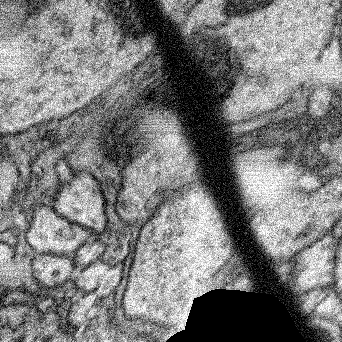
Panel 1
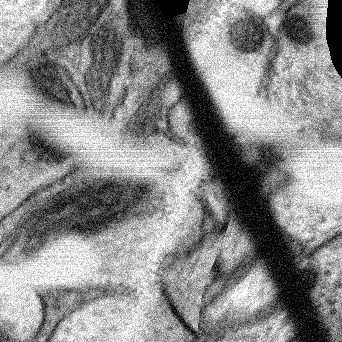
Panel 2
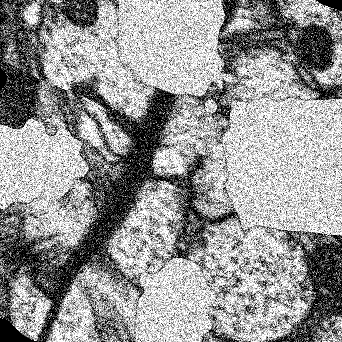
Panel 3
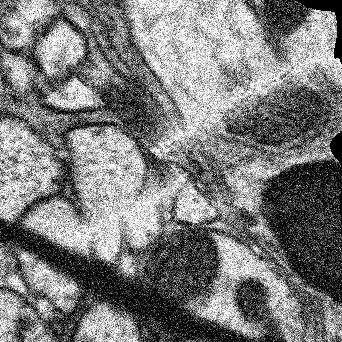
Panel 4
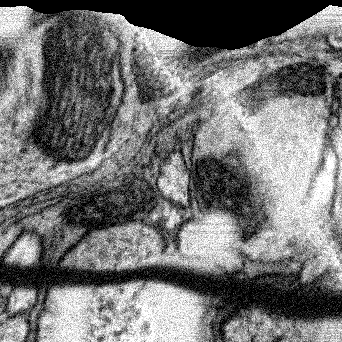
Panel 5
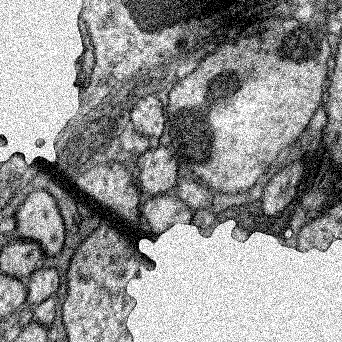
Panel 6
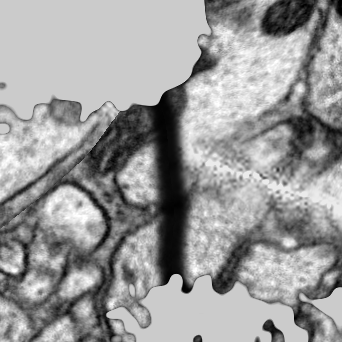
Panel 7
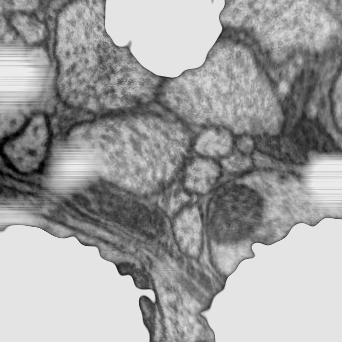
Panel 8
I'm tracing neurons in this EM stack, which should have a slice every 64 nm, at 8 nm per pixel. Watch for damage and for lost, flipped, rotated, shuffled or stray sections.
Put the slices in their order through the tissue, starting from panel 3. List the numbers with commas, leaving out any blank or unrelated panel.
3, 2, 7, 6, 8, 4, 5, 1

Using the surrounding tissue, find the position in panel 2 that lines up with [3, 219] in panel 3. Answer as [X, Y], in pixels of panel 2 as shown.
[57, 35]

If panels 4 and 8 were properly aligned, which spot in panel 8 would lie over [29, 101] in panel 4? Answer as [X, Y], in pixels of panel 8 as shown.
[43, 105]

